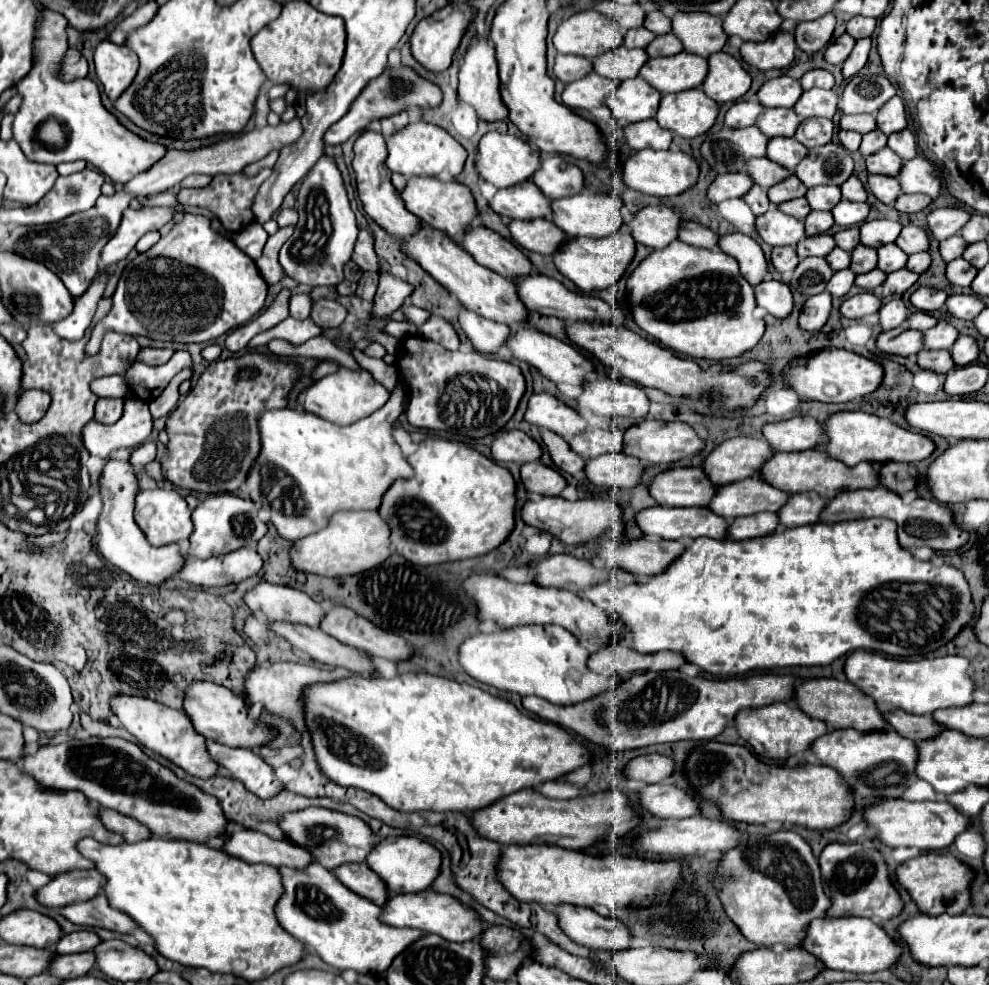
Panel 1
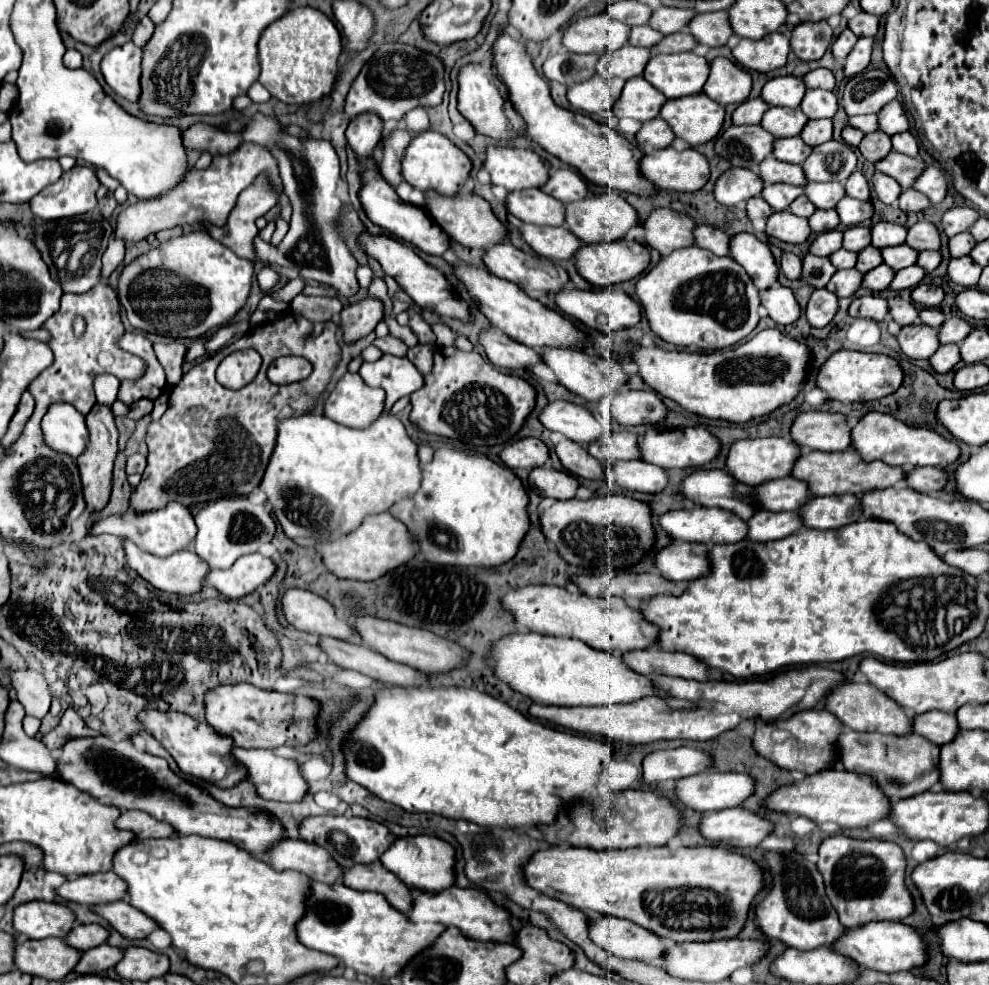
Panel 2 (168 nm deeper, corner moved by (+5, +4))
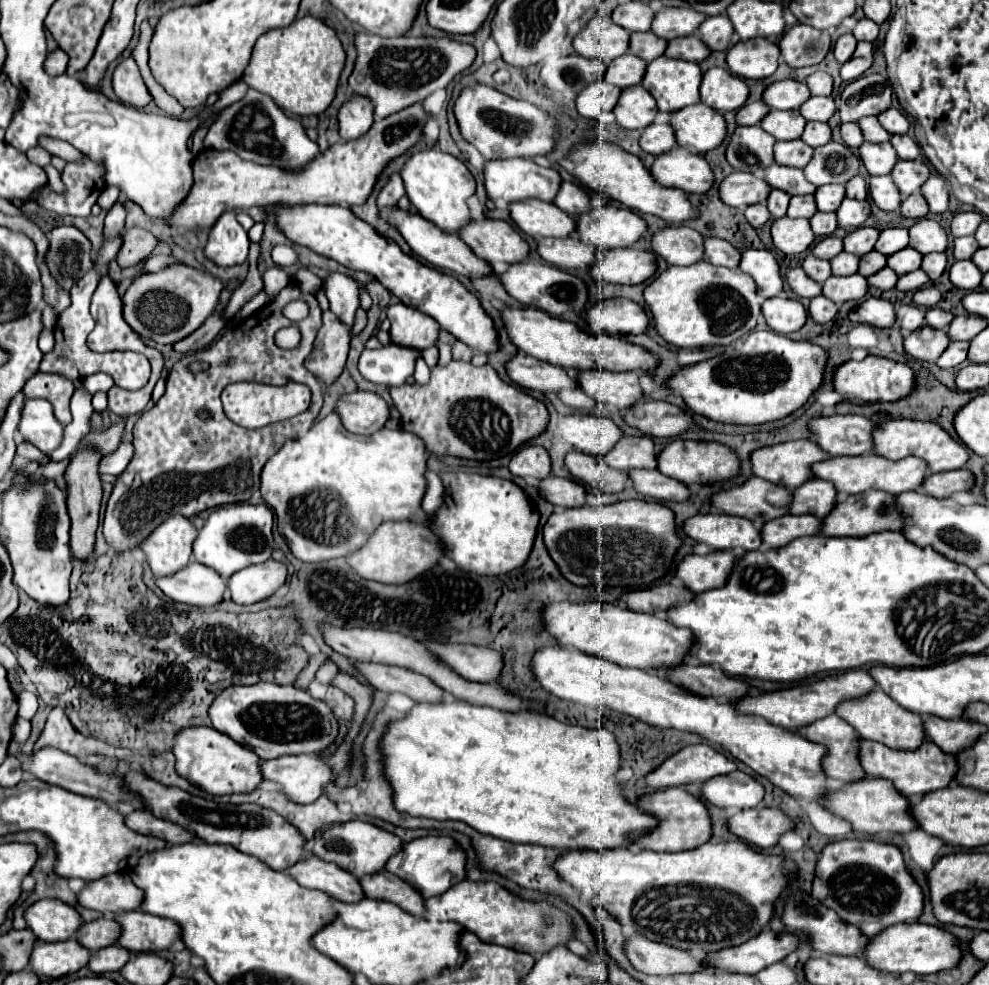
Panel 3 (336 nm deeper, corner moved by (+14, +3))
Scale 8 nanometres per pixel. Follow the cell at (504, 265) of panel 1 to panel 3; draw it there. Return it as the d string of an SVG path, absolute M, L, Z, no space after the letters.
M520 261L520 263L510 263L506 269L502 269L498 273L498 279L504 285L504 289L514 299L518 299L522 305L542 309L550 315L556 315L560 319L566 319L566 321L572 321L576 325L586 327L586 323L580 319L580 313L586 309L586 305L590 301L588 301L586 285L578 277L574 277L558 267L546 265L546 263L538 265L534 261Z

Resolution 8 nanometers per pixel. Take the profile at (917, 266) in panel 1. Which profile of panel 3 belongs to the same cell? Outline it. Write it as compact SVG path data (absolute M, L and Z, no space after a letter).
M930 253L922 259L922 267L920 267L930 279L938 279L944 269L946 269L946 255L944 253Z

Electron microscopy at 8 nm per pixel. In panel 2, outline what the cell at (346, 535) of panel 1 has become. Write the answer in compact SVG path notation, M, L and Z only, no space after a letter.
M383 512L383 514L367 516L367 520L363 520L363 524L355 532L331 540L327 544L321 544L317 550L323 554L325 566L335 576L353 578L353 580L377 580L387 572L413 560L419 552L419 542L401 520L393 518L389 512Z

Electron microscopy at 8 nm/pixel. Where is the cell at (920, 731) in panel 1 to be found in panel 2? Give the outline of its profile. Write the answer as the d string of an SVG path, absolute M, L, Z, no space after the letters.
M931 710L923 716L915 716L913 728L917 734L921 734L923 738L931 740L937 746L943 746L943 744L949 744L951 740L955 740L957 732L961 730L957 724L957 718L953 714L939 712L939 710Z

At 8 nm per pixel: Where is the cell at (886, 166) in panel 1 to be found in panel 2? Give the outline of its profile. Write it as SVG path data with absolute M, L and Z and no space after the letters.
M891 152L891 156L887 156L887 160L879 160L879 164L875 164L875 168L879 172L895 178L903 186L903 190L907 190L915 184L915 180L927 168L927 164L921 158L911 158L911 156L899 154L899 152Z

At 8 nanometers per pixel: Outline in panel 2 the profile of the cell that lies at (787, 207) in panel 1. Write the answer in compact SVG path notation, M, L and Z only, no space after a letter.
M803 194L803 196L799 196L791 206L789 206L789 210L795 214L795 216L803 216L803 218L809 218L817 208L815 208L815 204Z

